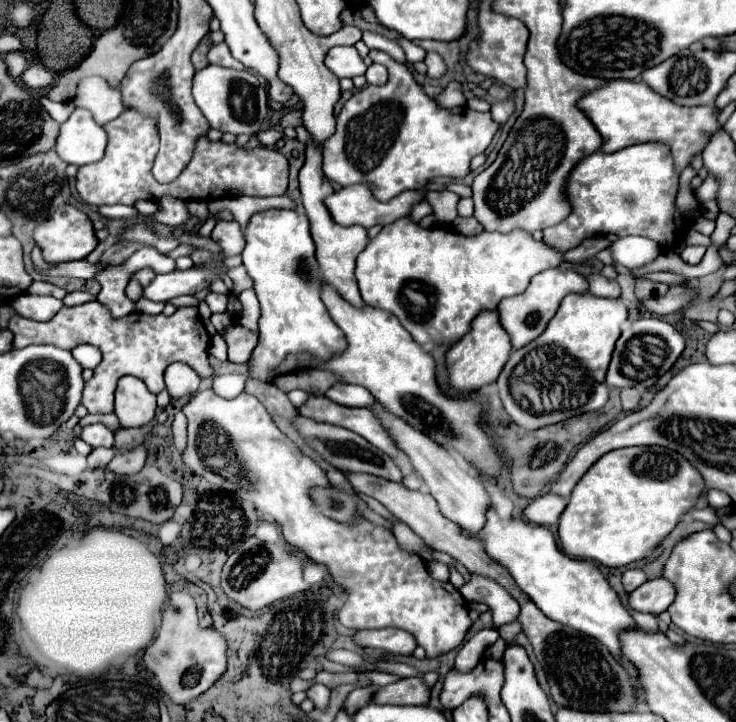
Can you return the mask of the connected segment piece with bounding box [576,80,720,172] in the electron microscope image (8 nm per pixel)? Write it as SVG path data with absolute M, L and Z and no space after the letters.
M612 80L604 86L588 92L584 98L576 102L576 106L590 116L590 122L598 128L604 138L602 152L616 152L624 146L640 144L640 142L664 142L672 148L676 170L682 172L686 164L692 160L696 152L708 144L710 136L720 130L718 110L714 106L696 106L696 108L680 108L672 104L668 98L652 92L644 82L634 80Z

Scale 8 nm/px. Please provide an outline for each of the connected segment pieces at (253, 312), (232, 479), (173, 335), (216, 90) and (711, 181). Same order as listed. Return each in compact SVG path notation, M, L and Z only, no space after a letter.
M244 290L244 292L240 292L238 298L244 306L244 310L238 314L238 322L244 328L256 332L258 330L258 318L260 318L260 304L258 304L258 298L256 298L254 290Z
M214 390L196 392L188 404L184 404L182 412L188 418L188 446L182 454L184 464L190 466L196 474L204 476L212 484L216 484L222 490L236 492L242 500L248 500L256 506L256 510L282 526L286 542L298 546L308 558L312 558L318 564L328 566L332 578L342 584L348 592L348 600L344 604L344 612L338 614L340 622L346 628L402 628L406 632L412 632L418 646L426 650L428 658L442 656L462 644L466 638L466 632L472 626L472 620L468 616L468 604L462 598L460 590L454 588L450 582L438 582L434 580L428 570L426 562L420 556L414 556L410 552L404 552L394 534L374 526L370 520L358 518L356 524L340 524L336 520L328 520L322 516L308 492L312 486L326 486L328 478L324 470L308 456L304 456L298 446L278 430L266 408L250 394L242 392L234 400L220 398Z
M92 300L78 306L64 306L52 320L46 322L36 322L16 314L10 318L8 328L14 332L14 348L24 348L30 344L54 344L64 350L74 350L78 344L92 344L102 352L102 364L98 364L82 394L82 404L90 414L114 412L116 382L124 374L144 378L144 384L152 394L164 390L164 370L172 362L184 362L192 366L200 378L210 378L214 374L208 362L210 336L196 306L178 308L172 316L150 316L136 312L126 318L114 318L104 304Z
M216 64L206 66L194 76L194 100L206 116L210 128L220 130L222 134L230 132L236 136L256 136L270 120L266 88L250 70L230 70Z
M708 174L708 178L706 178L704 184L698 188L696 194L700 196L700 202L704 202L704 200L708 200L708 198L714 198L716 192L718 192L718 180L716 180L716 176Z

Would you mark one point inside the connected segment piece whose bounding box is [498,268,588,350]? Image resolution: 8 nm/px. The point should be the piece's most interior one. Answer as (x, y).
(524, 316)

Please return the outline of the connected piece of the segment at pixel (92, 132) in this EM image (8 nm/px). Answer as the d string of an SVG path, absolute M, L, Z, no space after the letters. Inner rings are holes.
M76 108L72 116L60 126L56 152L68 164L84 166L98 162L108 144L104 126L98 124L90 110Z

